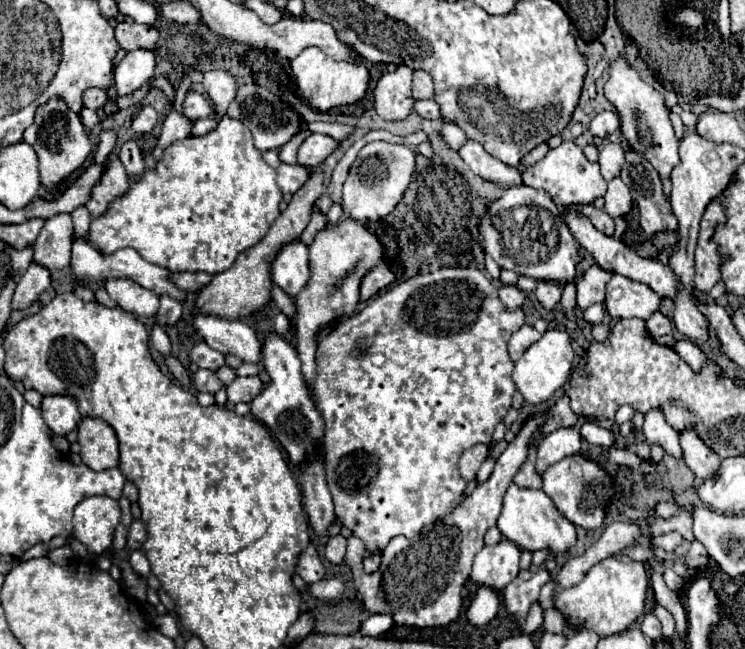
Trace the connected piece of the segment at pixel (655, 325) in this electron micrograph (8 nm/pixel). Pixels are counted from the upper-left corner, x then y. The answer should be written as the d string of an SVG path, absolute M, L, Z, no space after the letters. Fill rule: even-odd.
M656 312L650 320L648 320L648 330L652 332L654 338L660 338L670 334L673 330L673 323L661 312Z

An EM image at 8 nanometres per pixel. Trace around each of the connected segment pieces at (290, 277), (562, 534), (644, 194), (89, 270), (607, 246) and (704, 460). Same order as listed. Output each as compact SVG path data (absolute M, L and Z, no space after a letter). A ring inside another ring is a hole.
M300 240L286 244L280 250L278 260L272 262L272 280L292 298L296 298L298 292L306 288L310 280L308 248Z
M514 482L510 484L510 496L504 496L504 506L498 516L498 530L516 546L526 548L530 552L548 548L554 554L566 554L576 544L576 530L574 524L564 520L552 500L534 488L518 488Z
M628 150L620 174L638 204L640 226L648 236L662 230L676 230L676 216L662 194L662 180L654 166L638 152Z
M74 240L72 244L72 274L78 278L78 280L94 280L94 282L104 282L106 278L130 278L134 280L136 284L140 284L142 288L146 290L152 290L156 292L158 296L162 294L168 294L170 298L178 300L180 304L184 304L186 300L186 290L178 288L170 276L172 272L168 268L162 268L162 266L156 266L156 264L150 264L146 262L134 248L122 248L118 252L112 252L112 254L100 254L98 250L94 250L90 244L82 242L82 240Z
M568 216L566 224L568 224L570 232L574 234L576 242L584 244L584 248L588 248L588 252L592 252L594 260L602 268L608 268L608 270L612 270L612 272L616 272L620 276L626 276L626 278L648 284L662 298L672 298L672 292L676 292L676 276L672 276L672 270L666 264L656 264L656 260L640 258L634 250L630 250L620 240L614 240L610 236L604 236L602 232L596 232L596 228L592 228L592 224L588 224L588 220L584 220L584 216Z
M694 428L680 434L680 444L684 450L684 462L700 480L706 480L718 472L722 460L696 436Z

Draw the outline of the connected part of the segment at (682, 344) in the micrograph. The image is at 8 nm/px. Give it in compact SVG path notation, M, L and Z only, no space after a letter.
M678 340L678 342L672 346L672 350L674 350L694 372L698 372L698 370L702 368L702 364L706 362L706 358L708 358L706 350L690 340Z

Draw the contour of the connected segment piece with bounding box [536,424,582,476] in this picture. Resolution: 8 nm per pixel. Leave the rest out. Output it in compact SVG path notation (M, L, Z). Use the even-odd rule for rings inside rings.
M580 426L574 428L558 428L556 432L548 434L536 450L536 474L544 474L548 466L560 462L566 456L574 456L580 452Z

